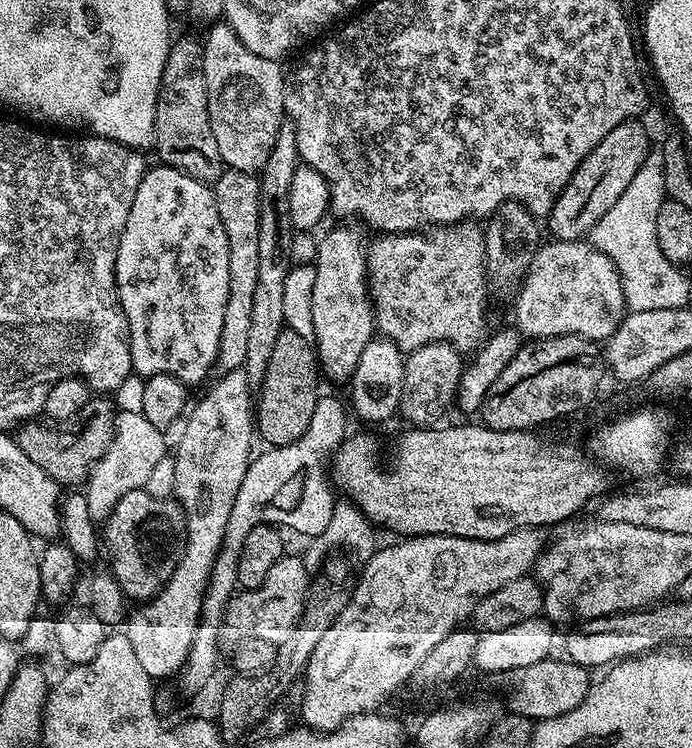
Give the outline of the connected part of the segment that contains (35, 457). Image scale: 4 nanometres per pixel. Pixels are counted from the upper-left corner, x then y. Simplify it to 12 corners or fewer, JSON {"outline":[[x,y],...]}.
{"outline":[[92,398],[74,426],[24,422],[16,445],[61,486],[108,456],[117,409]]}

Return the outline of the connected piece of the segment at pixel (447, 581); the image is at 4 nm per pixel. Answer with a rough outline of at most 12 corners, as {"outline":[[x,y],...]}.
{"outline":[[542,528],[377,547],[318,638],[299,719],[332,732],[403,689]]}

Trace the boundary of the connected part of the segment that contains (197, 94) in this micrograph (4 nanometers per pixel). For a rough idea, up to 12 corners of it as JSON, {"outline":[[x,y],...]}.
{"outline":[[204,46],[169,47],[154,152],[212,186],[226,169],[210,126]]}

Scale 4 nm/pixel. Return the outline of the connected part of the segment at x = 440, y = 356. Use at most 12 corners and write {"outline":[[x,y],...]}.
{"outline":[[435,340],[407,353],[399,415],[436,426],[465,361]]}

